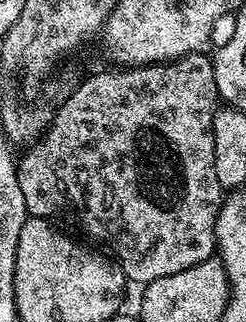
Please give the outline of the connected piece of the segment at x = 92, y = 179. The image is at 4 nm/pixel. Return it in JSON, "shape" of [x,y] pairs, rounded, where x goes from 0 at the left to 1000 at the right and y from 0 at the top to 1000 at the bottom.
{"shape":[[[841,161],[776,165],[720,189],[667,189],[650,202],[451,208],[455,214],[423,214],[411,227],[366,230],[244,329],[224,329],[211,376],[179,416],[102,472],[118,475],[98,491],[77,491],[65,516],[73,581],[89,581],[89,618],[106,618],[118,665],[224,680],[232,689],[297,686],[350,733],[427,761],[419,770],[451,789],[524,876],[598,879],[675,854],[724,854],[724,842],[756,842],[866,795],[882,783],[878,683],[894,665],[902,584],[870,525],[862,385],[886,335],[886,292],[862,196],[866,180]]]}

